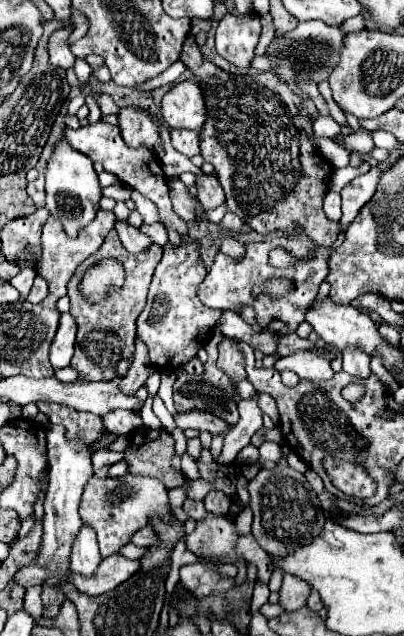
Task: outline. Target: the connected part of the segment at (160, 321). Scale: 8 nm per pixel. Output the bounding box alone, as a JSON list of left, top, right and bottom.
[136,242,222,372]

